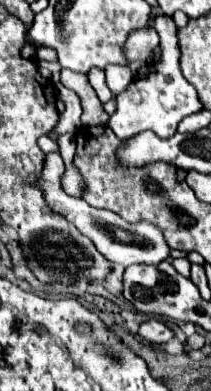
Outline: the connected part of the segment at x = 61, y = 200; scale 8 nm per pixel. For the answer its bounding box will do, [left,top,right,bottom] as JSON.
[38,148,170,266]

